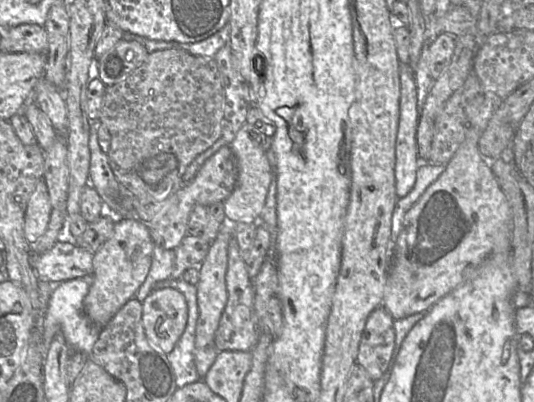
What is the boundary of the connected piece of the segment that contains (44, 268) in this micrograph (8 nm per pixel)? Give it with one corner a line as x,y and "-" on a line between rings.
63,237
50,249
32,257
32,267
39,279
51,284
91,275
94,254

